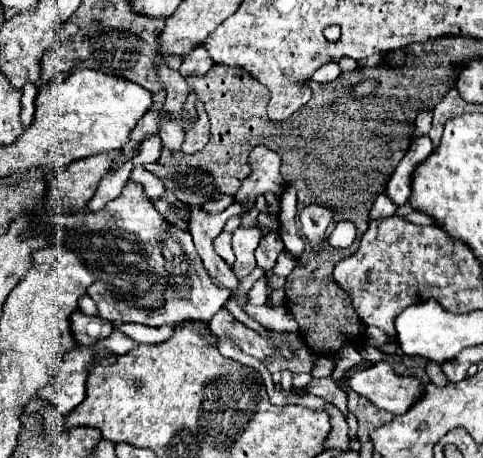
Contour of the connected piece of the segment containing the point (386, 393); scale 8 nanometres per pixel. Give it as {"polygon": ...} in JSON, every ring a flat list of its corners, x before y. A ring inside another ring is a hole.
{"polygon":[[375,363,365,371,357,371,347,379,349,387,367,397,379,409,393,415,405,413,415,401,423,397,425,385,417,377,403,377,387,363]]}

